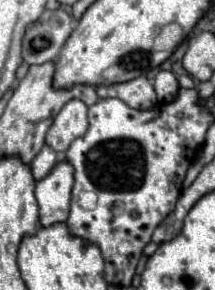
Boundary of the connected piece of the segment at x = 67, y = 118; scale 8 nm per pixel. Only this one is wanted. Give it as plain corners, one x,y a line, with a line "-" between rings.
71,99
59,111
53,125
49,127
45,143
57,153
65,153
69,149
69,145
87,131
87,127
89,127
87,105
79,99

